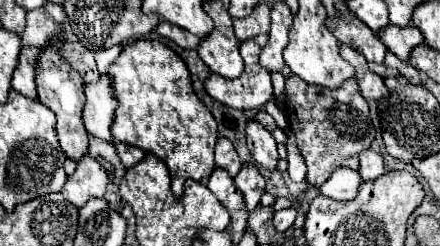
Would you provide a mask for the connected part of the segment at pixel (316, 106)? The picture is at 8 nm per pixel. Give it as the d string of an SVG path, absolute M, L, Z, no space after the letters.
M295 74L285 78L285 114L297 136L297 148L307 162L307 184L319 188L337 168L359 168L359 152L375 140L375 128L369 120L367 100L359 94L355 78L345 80L337 90L309 86Z

